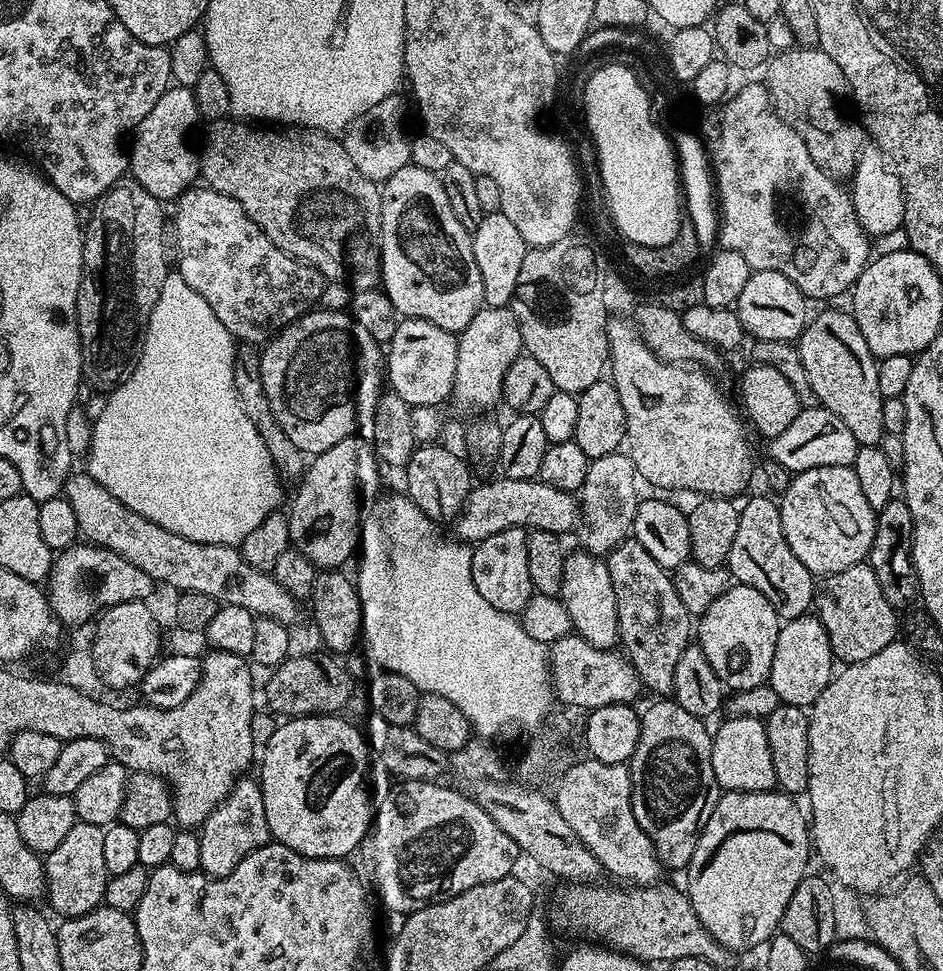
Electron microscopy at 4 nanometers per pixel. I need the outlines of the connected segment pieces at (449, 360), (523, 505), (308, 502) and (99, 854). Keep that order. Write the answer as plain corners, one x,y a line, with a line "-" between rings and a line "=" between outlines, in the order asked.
401,319
394,330
394,336
386,344
386,384
391,391
402,398
409,408
418,406
440,406
443,400
451,397
454,378
458,368
458,336
455,332
442,330
442,326
434,326
434,322
425,320
=
497,478
489,484
477,483
464,500
460,515
454,520
455,535
464,542
479,542
498,534
498,530
523,528
565,534
577,527
582,505
573,493
563,492
540,479
506,480
=
357,434
354,436
347,436
342,438
342,442
337,442
336,445
330,446
330,450
325,452
315,453
311,457
310,463
307,465
306,471
303,476
300,477
298,483
295,485
296,497
292,500
292,509
287,509
286,515
288,517
288,525
290,526
290,544
295,548
297,552
300,552
304,557
309,560
317,570
323,569
343,569
348,559
353,559
354,553
357,551
360,542
360,525
362,523
362,517
366,512
366,504
364,508
364,487
368,484
368,476
376,476
382,471
382,465
379,460
376,459
376,450
372,447
371,443
367,439
362,438
363,435
=
77,822
60,845
54,846
54,850
43,857
46,900
52,903
60,918
81,916
104,904
104,891
110,877
104,860
103,837
101,825

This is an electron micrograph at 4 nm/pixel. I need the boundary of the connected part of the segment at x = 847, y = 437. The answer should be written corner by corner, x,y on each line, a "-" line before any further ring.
822,407
801,408
798,418
782,430
782,434
771,437
767,455
779,462
789,474
814,470
818,466
850,466
856,457
857,443
854,434
830,410

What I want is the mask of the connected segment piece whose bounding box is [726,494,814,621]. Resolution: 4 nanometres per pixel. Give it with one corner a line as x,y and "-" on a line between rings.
765,495
752,496
742,504
738,531
730,545
726,567
735,583
750,586
758,590
758,594
766,594
781,621
793,620
813,607
814,577
798,558
794,558
794,550
790,550
790,542
786,542
786,534
782,534
779,503
771,495

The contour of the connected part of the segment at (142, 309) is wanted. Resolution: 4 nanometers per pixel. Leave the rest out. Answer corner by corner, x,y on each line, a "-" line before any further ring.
131,178
121,179
119,184
109,188
99,200
95,201
91,209
92,217
87,217
86,227
84,228
84,273
82,282
78,286
78,306
76,307
76,317
78,318
78,334
80,335
80,349
82,350
82,370
83,379
92,388
97,388
101,394
107,394
120,385
136,369
137,362
140,361
140,350
144,346
144,334
148,327
148,319
162,294
162,282
166,282
170,265
168,265
168,256
164,253
164,208
161,201
150,194
150,190
142,190
142,186
137,180

